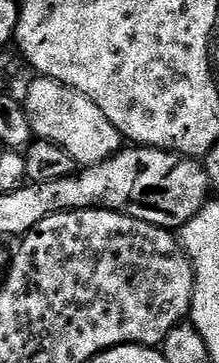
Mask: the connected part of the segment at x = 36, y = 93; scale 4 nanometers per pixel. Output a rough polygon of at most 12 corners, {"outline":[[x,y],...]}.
{"outline":[[36,76],[22,102],[32,134],[79,167],[125,138],[93,99]]}

